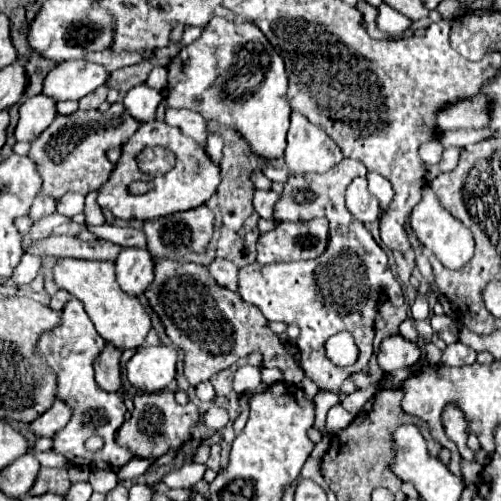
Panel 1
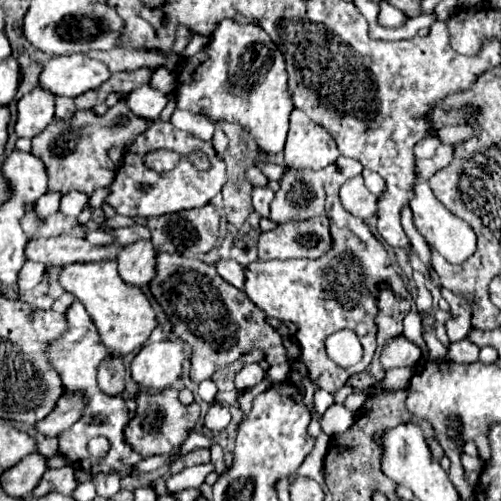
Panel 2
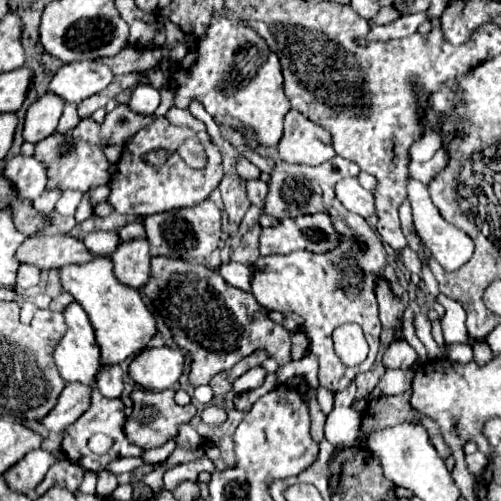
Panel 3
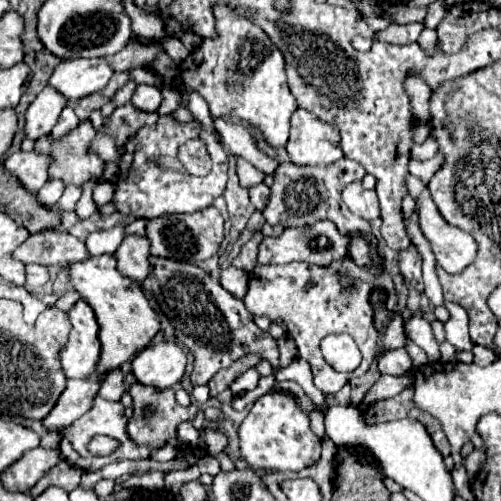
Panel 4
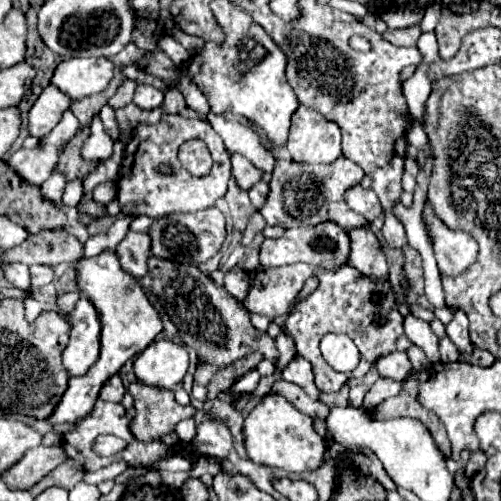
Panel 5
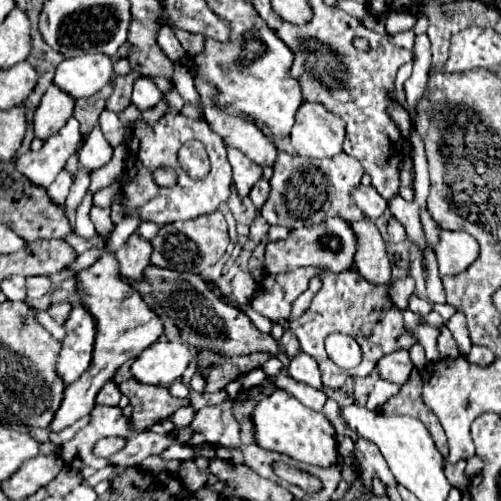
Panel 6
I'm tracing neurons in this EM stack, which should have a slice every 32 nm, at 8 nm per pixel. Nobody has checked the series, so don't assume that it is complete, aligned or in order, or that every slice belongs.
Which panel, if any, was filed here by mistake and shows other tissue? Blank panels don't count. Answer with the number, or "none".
none

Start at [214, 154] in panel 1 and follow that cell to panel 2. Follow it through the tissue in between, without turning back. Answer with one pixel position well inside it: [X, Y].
[221, 142]

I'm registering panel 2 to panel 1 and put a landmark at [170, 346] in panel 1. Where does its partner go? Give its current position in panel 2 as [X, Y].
[173, 342]

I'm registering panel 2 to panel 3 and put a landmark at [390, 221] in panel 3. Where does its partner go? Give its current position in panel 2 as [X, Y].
[391, 219]

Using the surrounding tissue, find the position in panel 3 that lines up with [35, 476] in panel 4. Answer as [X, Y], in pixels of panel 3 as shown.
[40, 474]

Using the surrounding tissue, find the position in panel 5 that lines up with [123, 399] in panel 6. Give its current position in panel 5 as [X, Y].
[128, 398]

